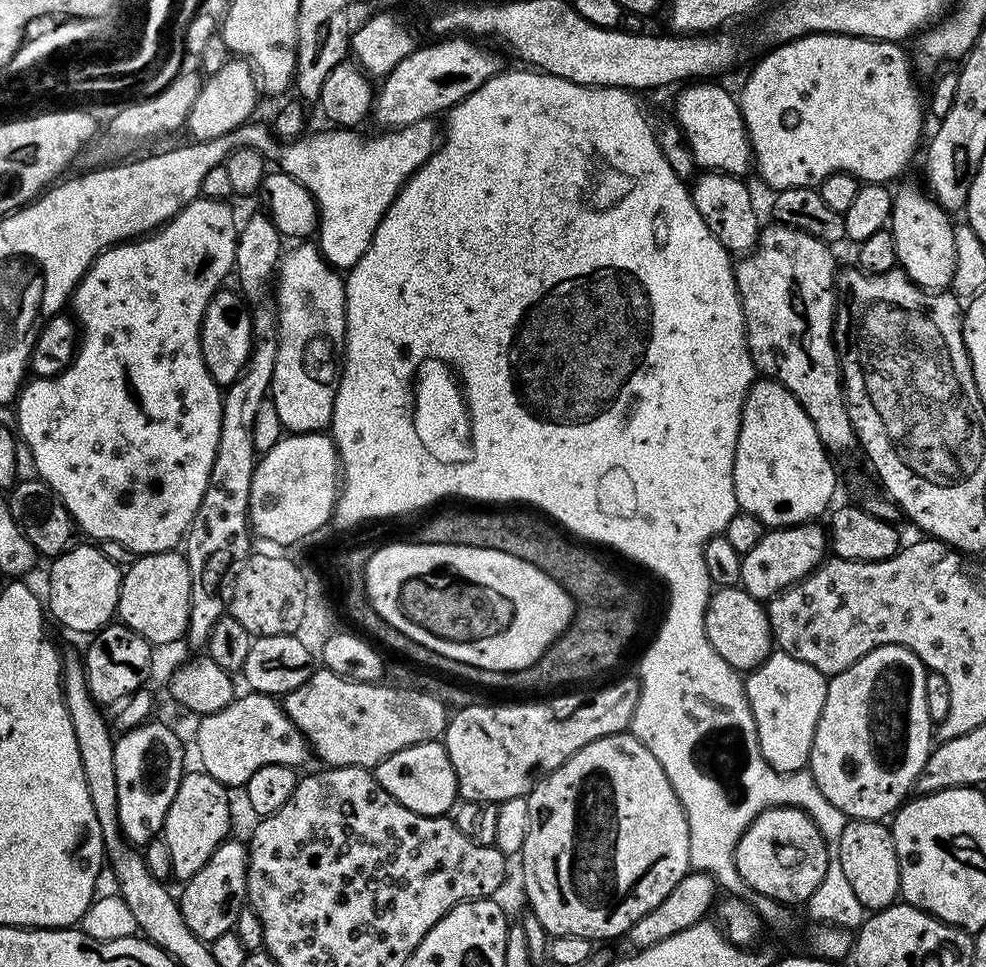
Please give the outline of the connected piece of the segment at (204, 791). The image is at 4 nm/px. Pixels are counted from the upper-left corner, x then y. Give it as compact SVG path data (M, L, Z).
M203 770L185 771L180 779L178 794L174 794L174 802L170 802L170 810L166 810L166 822L162 839L170 849L173 877L186 882L206 866L206 862L218 850L218 846L229 839L228 827L232 824L232 804L228 801L229 789L222 782L210 778Z

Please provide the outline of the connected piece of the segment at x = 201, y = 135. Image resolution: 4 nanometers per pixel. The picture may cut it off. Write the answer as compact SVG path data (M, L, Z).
M230 58L222 66L222 70L211 73L201 83L198 98L194 98L194 106L188 115L186 132L193 141L218 138L239 124L247 124L253 119L252 111L256 108L256 92L258 80L249 61L243 58Z

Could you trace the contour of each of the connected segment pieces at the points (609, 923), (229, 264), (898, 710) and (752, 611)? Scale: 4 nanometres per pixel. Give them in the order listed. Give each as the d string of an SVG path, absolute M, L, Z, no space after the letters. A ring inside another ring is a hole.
M631 734L607 736L582 746L582 750L578 750L578 754L570 757L562 767L541 775L535 781L527 798L530 806L530 830L526 834L522 853L524 892L528 895L526 904L532 908L542 926L552 936L578 934L593 942L612 942L615 936L623 937L634 926L634 922L638 922L638 918L650 914L650 910L654 910L658 902L662 902L662 898L666 898L666 894L670 894L670 890L674 890L674 886L678 886L681 878L690 871L690 830L686 814L682 810L682 802L674 786L670 786L670 778L666 778L662 762L658 762L658 758L654 758L654 754L646 750L646 746L642 746L637 736Z
M194 199L156 231L134 240L125 240L105 250L89 266L88 273L80 279L80 284L72 294L70 312L78 325L78 347L71 364L56 376L29 379L14 401L14 428L34 458L37 477L52 488L53 495L72 515L77 529L83 535L85 532L88 535L85 537L93 541L122 542L122 546L137 554L171 552L183 541L184 533L198 510L198 502L202 502L202 494L206 494L210 466L214 466L214 454L218 450L218 430L222 426L222 388L214 382L214 378L210 378L210 370L206 370L200 345L200 327L206 306L223 285L220 283L230 276L236 266L238 219L230 205L228 200Z
M883 644L828 680L826 702L812 743L810 771L818 790L851 819L883 821L891 817L915 789L916 779L934 749L934 722L930 714L926 714L928 674L929 669L910 650L897 644Z
M717 587L708 599L708 609L704 615L706 638L726 662L741 674L747 674L757 668L774 651L772 631L768 621L768 609L759 600L755 600L743 587Z

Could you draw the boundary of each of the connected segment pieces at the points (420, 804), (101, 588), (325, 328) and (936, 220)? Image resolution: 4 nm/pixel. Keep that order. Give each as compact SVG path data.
M440 740L406 746L406 750L390 754L390 758L376 765L374 775L390 798L402 802L402 806L406 806L406 810L414 810L414 814L448 816L451 808L458 804L454 766Z
M92 542L77 543L75 547L64 552L61 556L51 561L52 569L48 572L48 600L46 596L46 608L60 624L65 624L72 632L88 632L95 634L106 624L113 623L118 606L118 594L120 593L120 581L122 569L119 564L110 562L106 554L102 554L99 547Z
M300 242L297 248L283 253L278 265L278 283L274 288L274 307L278 321L278 358L274 362L270 399L282 426L289 433L324 432L332 423L334 398L340 381L344 358L344 327L346 326L345 277L332 268L312 242Z
M904 184L895 189L892 197L890 231L894 238L896 263L919 288L944 290L951 285L956 266L954 220L921 185L920 188L916 184Z

